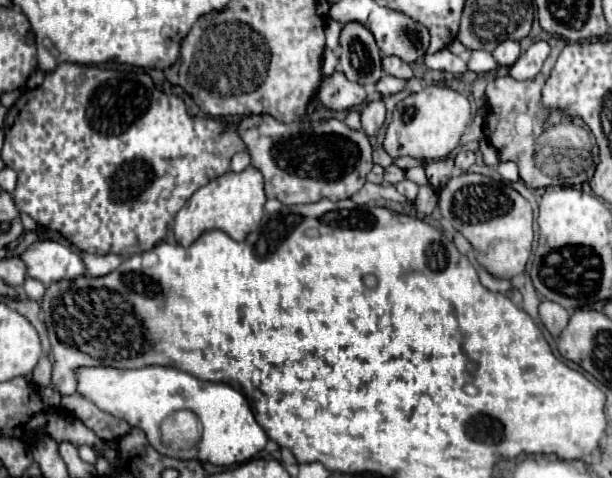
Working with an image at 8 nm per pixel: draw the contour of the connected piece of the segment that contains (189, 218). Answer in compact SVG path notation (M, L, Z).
M246 167L240 173L228 171L222 177L212 179L210 183L206 183L204 187L200 187L188 201L186 205L178 211L176 215L176 223L174 223L174 235L176 241L184 247L192 245L202 233L212 231L212 229L220 229L224 233L228 233L232 239L236 241L244 241L244 237L248 233L252 233L252 229L258 229L260 219L264 215L264 203L266 203L266 195L264 195L264 179L262 173L254 167Z

